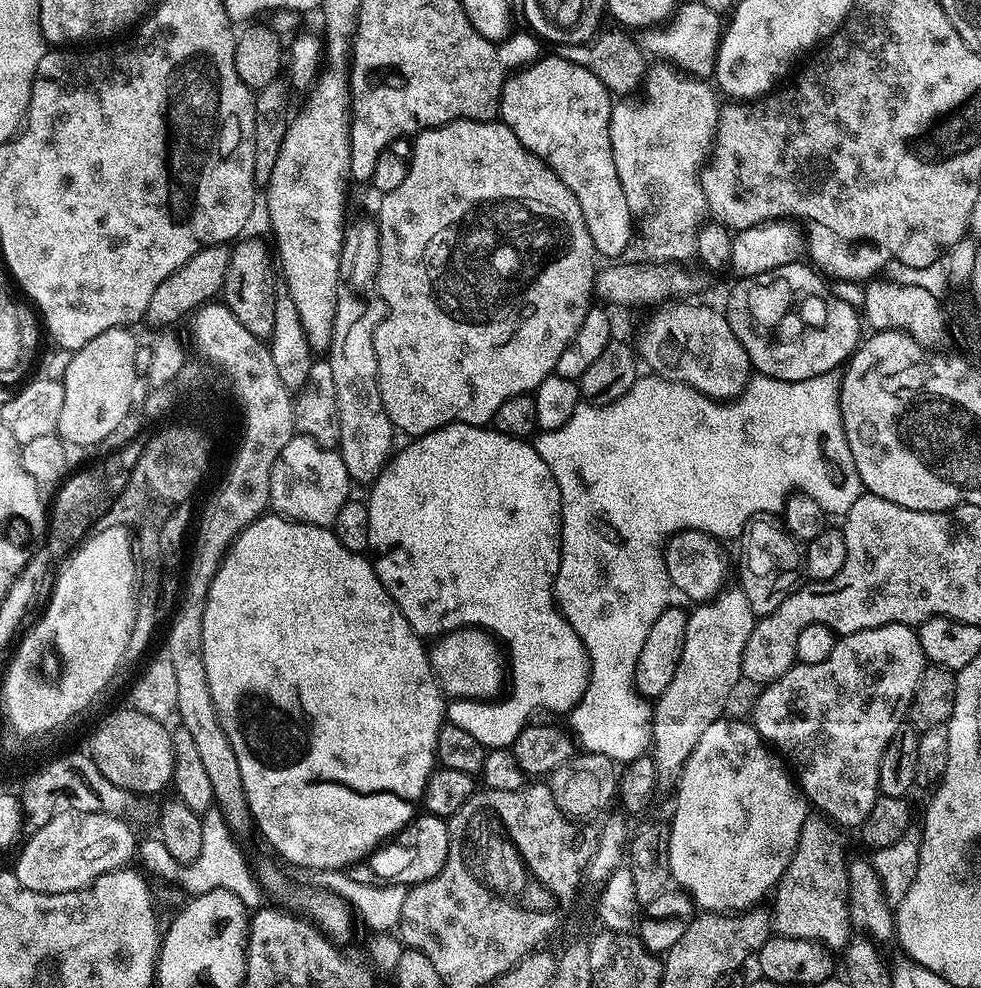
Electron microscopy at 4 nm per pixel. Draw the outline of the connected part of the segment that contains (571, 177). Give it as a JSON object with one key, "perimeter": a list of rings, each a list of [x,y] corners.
{"perimeter":[[[544,54],[533,64],[513,71],[505,79],[504,89],[500,95],[500,111],[498,116],[506,127],[514,130],[518,142],[522,142],[522,146],[526,146],[526,150],[530,150],[539,160],[546,161],[548,167],[554,170],[554,174],[558,174],[558,178],[562,178],[562,182],[566,182],[566,186],[574,194],[574,198],[578,198],[578,206],[582,206],[582,218],[586,218],[586,230],[590,230],[590,238],[594,242],[597,253],[601,257],[612,256],[608,258],[620,258],[623,257],[620,255],[627,250],[628,243],[634,240],[634,225],[632,215],[630,214],[630,206],[626,206],[626,194],[622,194],[622,182],[618,182],[618,170],[614,166],[614,154],[612,153],[612,143],[610,142],[610,118],[612,117],[613,103],[613,97],[606,86],[590,70],[582,67],[582,65],[575,64],[573,61],[568,61],[562,54],[556,54],[556,56]]]}

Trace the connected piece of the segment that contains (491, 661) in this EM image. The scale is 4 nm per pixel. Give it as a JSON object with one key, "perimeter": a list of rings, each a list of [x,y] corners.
{"perimeter":[[[460,629],[439,637],[435,644],[435,647],[429,649],[429,660],[444,695],[451,699],[490,700],[501,693],[502,664],[499,647],[486,632],[481,629]]]}

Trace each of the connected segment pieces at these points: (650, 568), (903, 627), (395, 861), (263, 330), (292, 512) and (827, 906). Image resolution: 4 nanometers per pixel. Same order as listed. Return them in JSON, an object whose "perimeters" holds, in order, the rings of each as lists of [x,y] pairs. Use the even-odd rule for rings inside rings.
{"perimeters":[[[[836,372],[822,374],[819,380],[806,378],[802,382],[786,382],[756,374],[749,380],[747,388],[731,402],[717,402],[711,396],[695,392],[689,384],[677,384],[655,374],[648,374],[645,380],[644,377],[637,379],[636,384],[630,386],[630,390],[626,390],[626,394],[622,394],[622,398],[618,398],[613,404],[581,402],[574,414],[570,414],[570,422],[566,422],[566,426],[558,426],[558,430],[549,432],[541,431],[535,437],[536,453],[550,470],[560,491],[560,565],[552,584],[554,604],[559,615],[560,612],[564,615],[563,623],[579,638],[584,653],[588,655],[588,685],[579,702],[571,709],[572,732],[584,752],[606,754],[606,758],[611,760],[627,762],[636,760],[651,749],[653,705],[638,695],[634,687],[634,670],[638,666],[638,653],[646,642],[646,634],[650,634],[650,626],[654,626],[658,614],[662,614],[662,610],[670,604],[668,571],[662,553],[662,543],[668,537],[676,532],[706,532],[713,538],[739,537],[748,521],[757,519],[761,514],[783,513],[784,502],[793,490],[805,492],[807,496],[814,498],[814,502],[818,502],[818,506],[822,506],[826,514],[832,515],[833,512],[837,518],[847,514],[850,506],[858,502],[862,485],[854,466],[854,458],[850,454],[850,446],[846,442],[839,399],[840,381]]],[[[887,624],[870,630],[861,630],[861,632],[855,632],[849,636],[842,636],[837,639],[834,650],[830,650],[830,658],[826,658],[826,662],[814,662],[813,664],[797,662],[792,665],[790,671],[782,674],[782,678],[778,678],[773,684],[763,685],[759,689],[760,697],[757,698],[756,705],[752,708],[750,723],[756,729],[756,733],[759,734],[761,740],[775,749],[786,761],[787,767],[794,773],[795,783],[798,785],[805,801],[815,811],[817,808],[820,811],[817,813],[821,817],[827,818],[833,825],[839,826],[841,829],[852,828],[852,830],[856,830],[859,829],[860,823],[866,818],[866,814],[870,814],[870,806],[874,806],[880,791],[878,766],[882,762],[882,750],[886,750],[886,742],[890,742],[890,738],[894,738],[894,734],[902,727],[902,721],[908,714],[912,695],[918,686],[918,678],[922,678],[925,667],[924,651],[920,645],[917,629],[907,624]]],[[[420,814],[413,818],[401,832],[387,842],[381,843],[375,852],[367,857],[366,864],[372,867],[377,881],[411,886],[421,884],[438,874],[446,862],[448,853],[448,820],[443,816]]],[[[243,240],[232,248],[222,300],[228,305],[234,318],[238,318],[238,322],[242,322],[246,330],[250,330],[250,334],[254,334],[261,342],[268,342],[274,334],[274,294],[278,290],[277,273],[276,276],[272,273],[274,258],[268,254],[268,248],[262,241]]],[[[294,434],[270,470],[270,508],[273,513],[302,524],[331,528],[338,518],[338,510],[350,499],[350,481],[346,462],[339,451],[323,448],[314,438]]],[[[809,818],[802,826],[802,834],[798,834],[798,846],[790,858],[790,866],[786,866],[771,897],[770,919],[775,935],[795,940],[812,940],[828,950],[843,950],[848,947],[850,858],[839,844],[839,834],[841,835],[835,827],[822,818]]]]}

